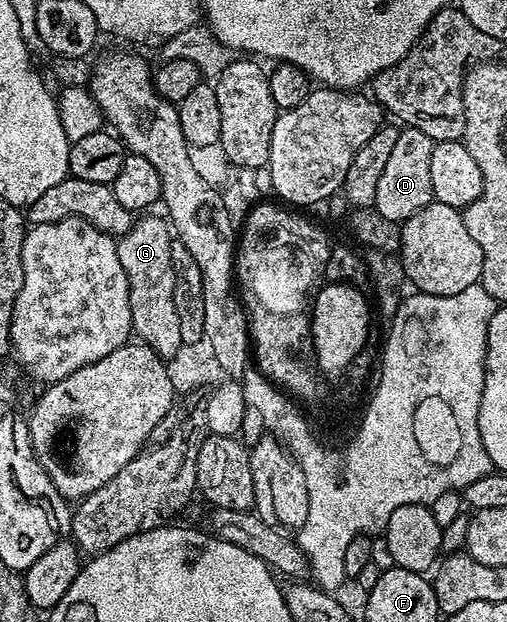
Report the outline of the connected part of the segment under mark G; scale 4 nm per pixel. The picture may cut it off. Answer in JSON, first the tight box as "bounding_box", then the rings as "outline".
{"bounding_box":[117,214,184,358],"outline":[[[155,214],[140,215],[129,231],[118,237],[117,258],[121,258],[121,270],[125,270],[125,278],[129,282],[132,333],[158,356],[168,358],[177,354],[184,344],[177,306],[173,306],[173,232],[162,215],[151,215]]]}

